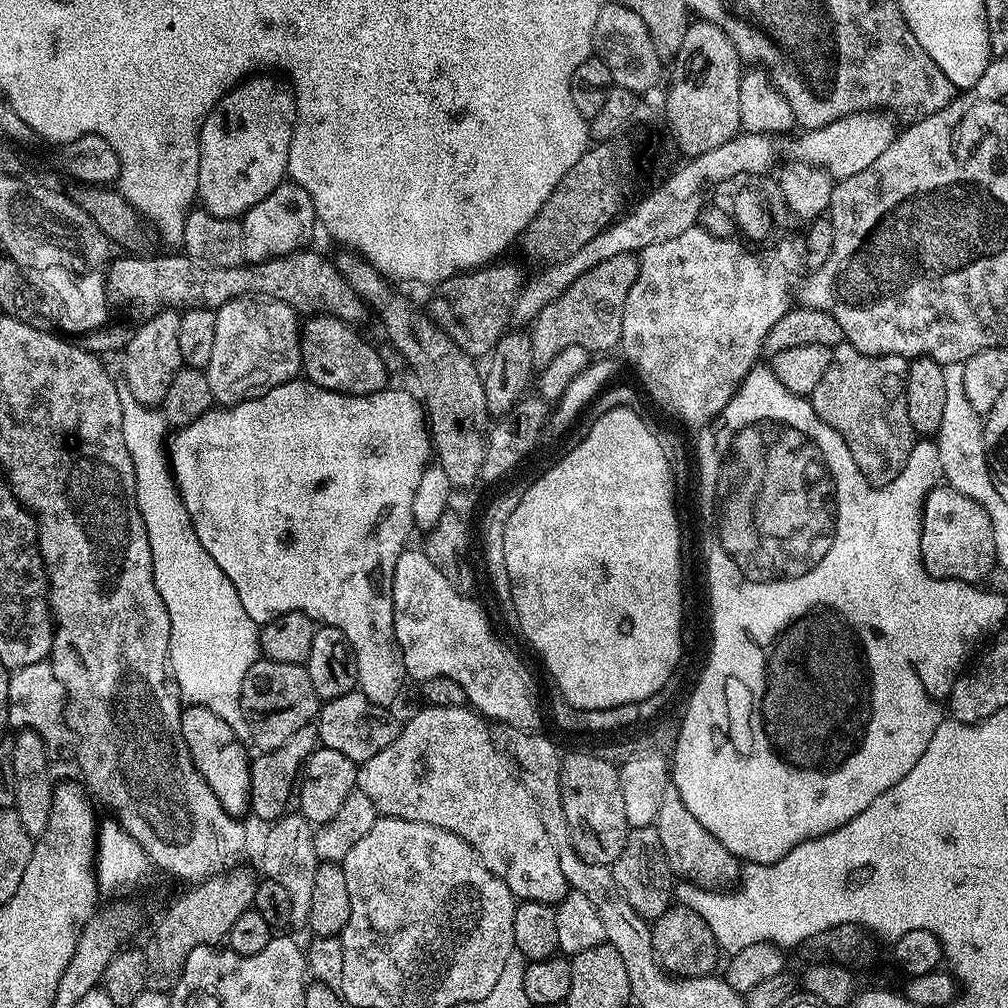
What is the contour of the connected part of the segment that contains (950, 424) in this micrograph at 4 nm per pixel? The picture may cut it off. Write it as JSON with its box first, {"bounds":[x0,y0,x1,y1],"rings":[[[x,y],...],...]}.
{"bounds":[934,363,994,500],"rings":[[[963,363],[945,364],[944,369],[944,413],[942,426],[934,439],[938,446],[940,470],[947,487],[958,490],[958,494],[966,494],[973,500],[975,496],[992,496],[994,486],[992,475],[988,473],[988,463],[984,457],[984,437],[982,420],[974,409],[966,402],[962,390]]]}

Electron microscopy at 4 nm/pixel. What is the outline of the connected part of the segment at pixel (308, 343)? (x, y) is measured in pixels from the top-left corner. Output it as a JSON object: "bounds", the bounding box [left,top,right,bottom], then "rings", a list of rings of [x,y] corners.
{"bounds":[299,314,388,396],"rings":[[[312,314],[299,325],[300,367],[311,384],[347,396],[369,396],[383,392],[388,380],[388,368],[380,352],[368,340],[363,340],[353,325],[333,316]]]}

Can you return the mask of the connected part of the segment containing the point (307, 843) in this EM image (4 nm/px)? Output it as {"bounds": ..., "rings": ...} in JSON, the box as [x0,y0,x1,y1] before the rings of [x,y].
{"bounds":[260,814,318,925],"rings":[[[285,814],[280,819],[271,821],[269,828],[272,829],[265,834],[264,845],[260,848],[260,868],[267,879],[280,883],[290,896],[291,923],[307,925],[318,863],[312,842],[313,825],[299,814]]]}

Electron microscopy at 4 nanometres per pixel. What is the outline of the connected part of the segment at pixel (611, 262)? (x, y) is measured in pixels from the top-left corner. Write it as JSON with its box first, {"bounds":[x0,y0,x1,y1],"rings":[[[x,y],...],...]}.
{"bounds":[530,254,637,369],"rings":[[[618,254],[614,258],[606,258],[606,262],[598,262],[586,274],[582,274],[568,289],[558,298],[554,298],[545,309],[537,314],[536,319],[530,324],[532,337],[532,363],[537,369],[545,368],[554,358],[554,354],[566,350],[566,346],[582,346],[592,354],[608,354],[615,349],[620,342],[622,332],[622,310],[626,302],[626,294],[630,286],[634,284],[637,274],[637,257],[632,254]]]}

